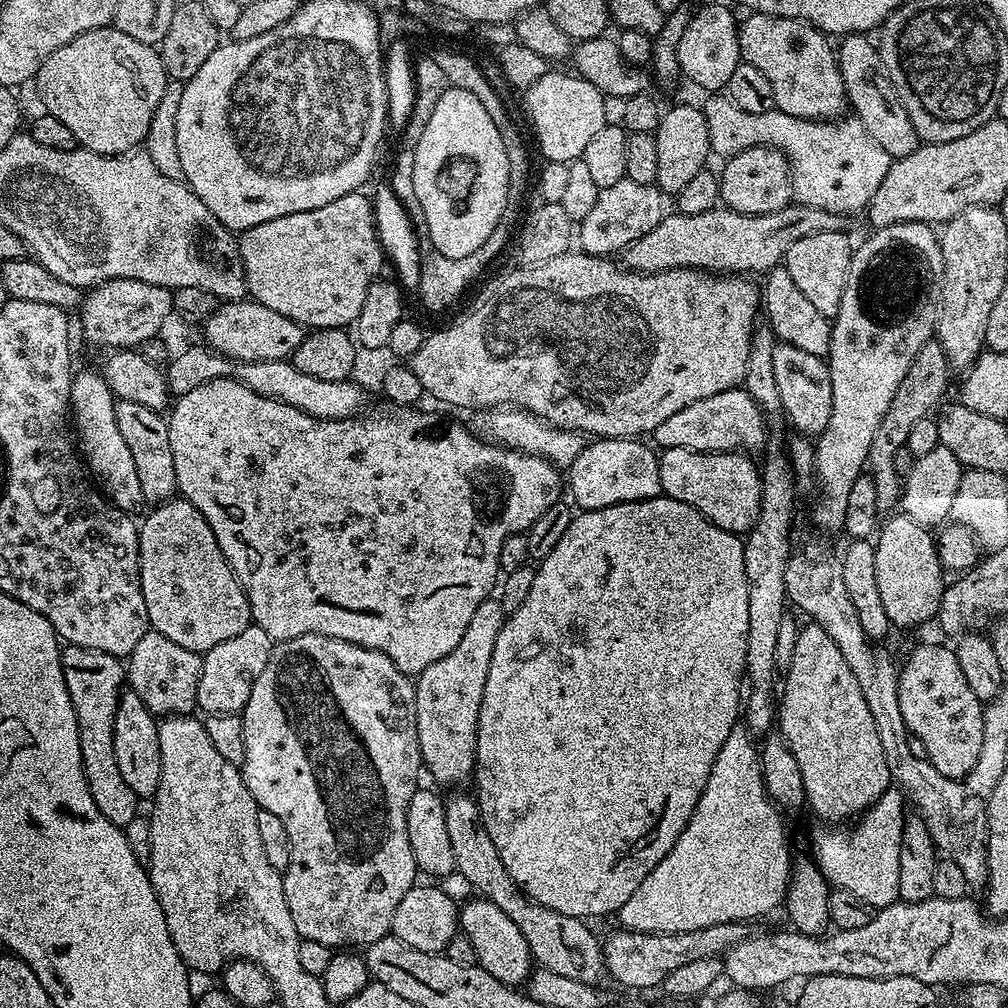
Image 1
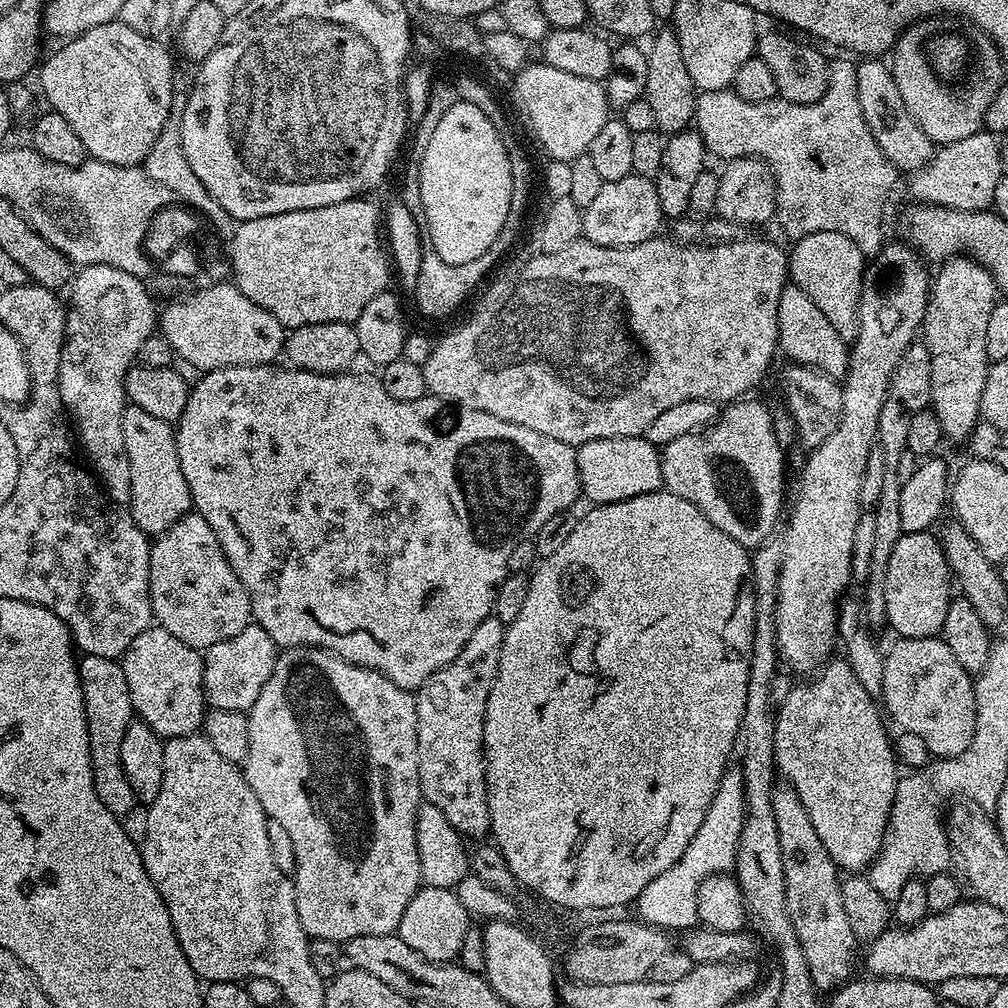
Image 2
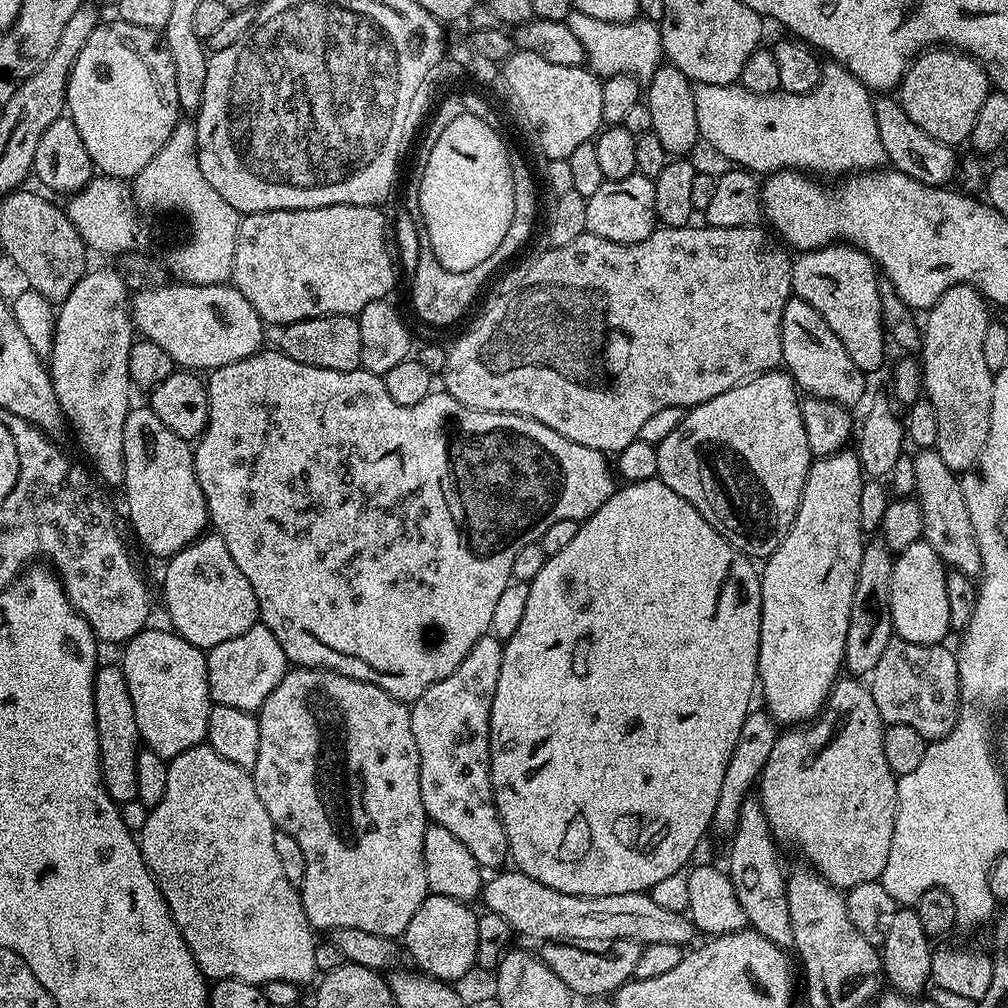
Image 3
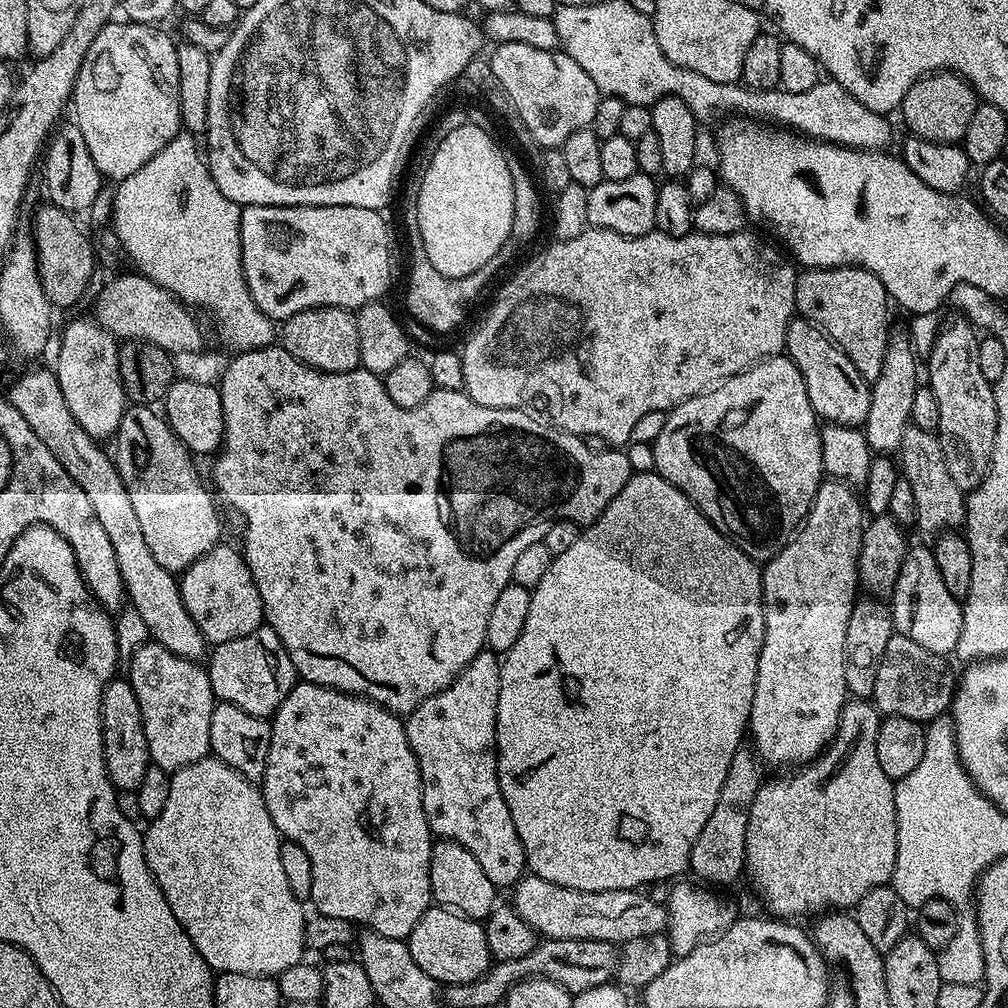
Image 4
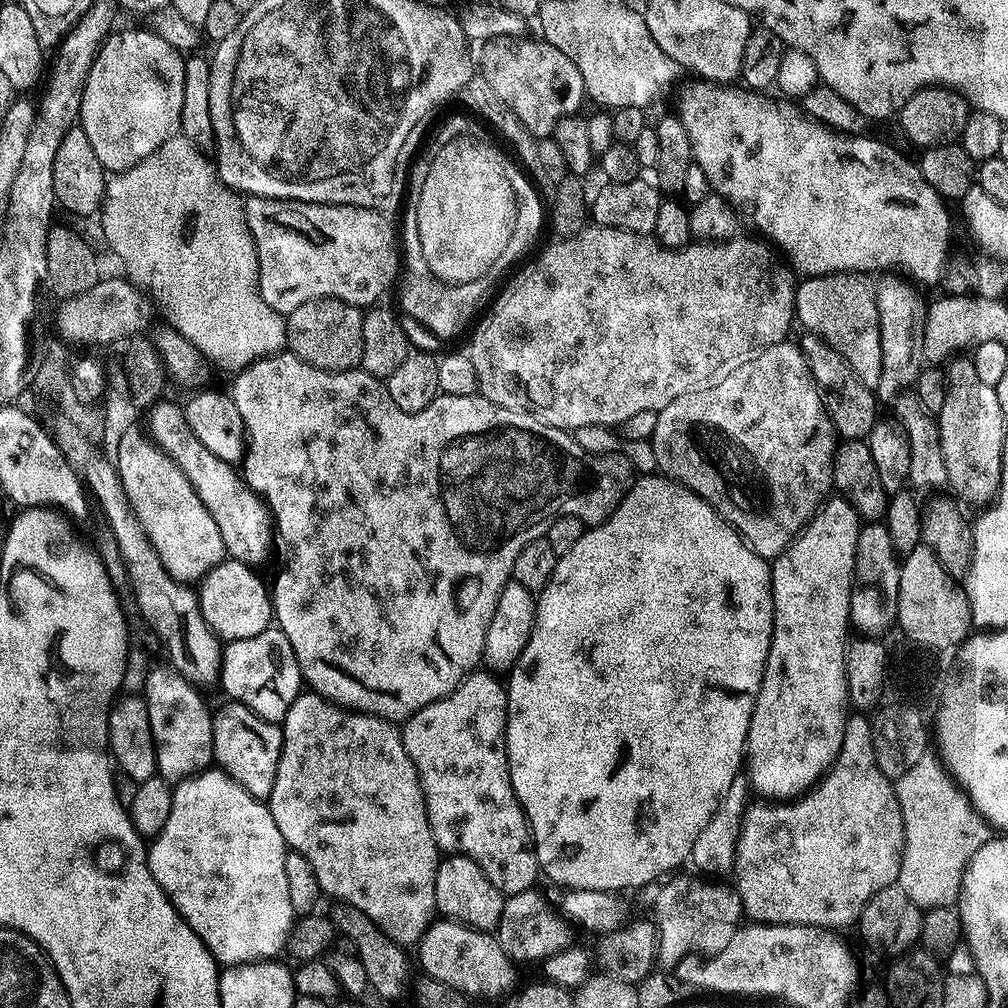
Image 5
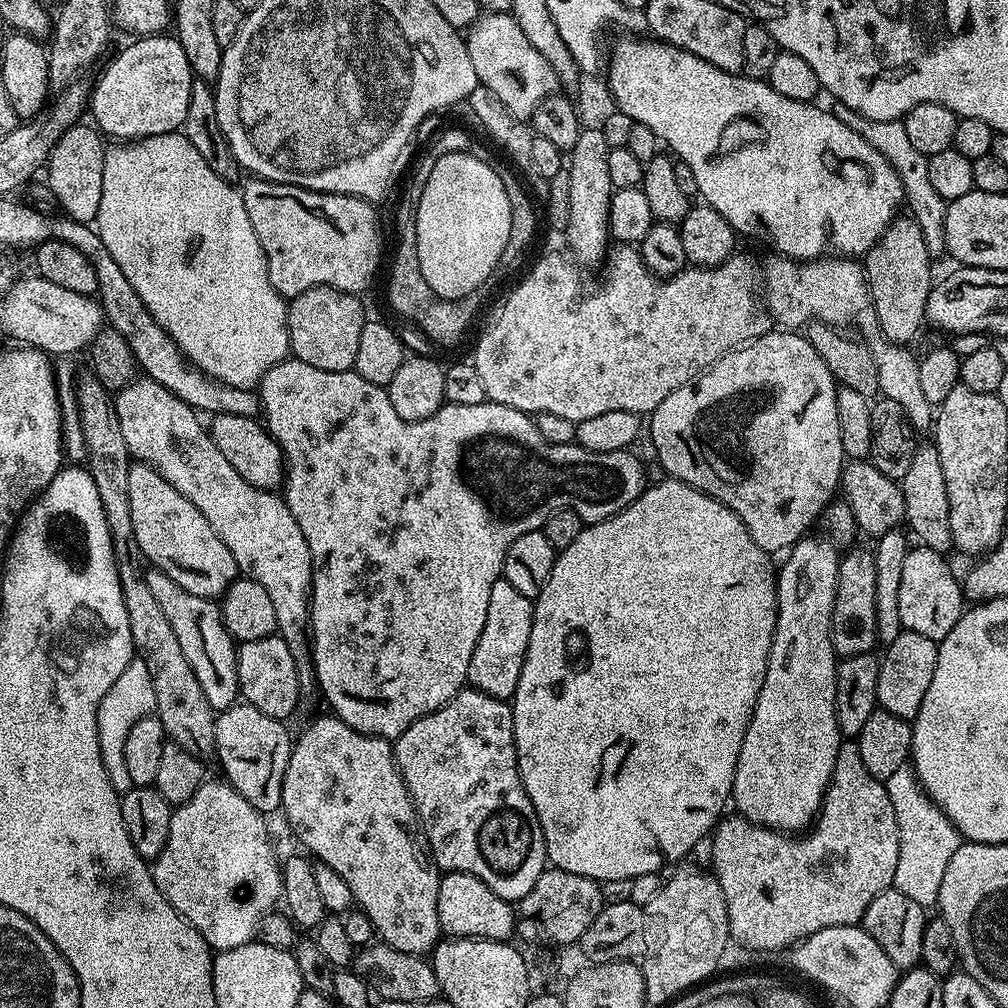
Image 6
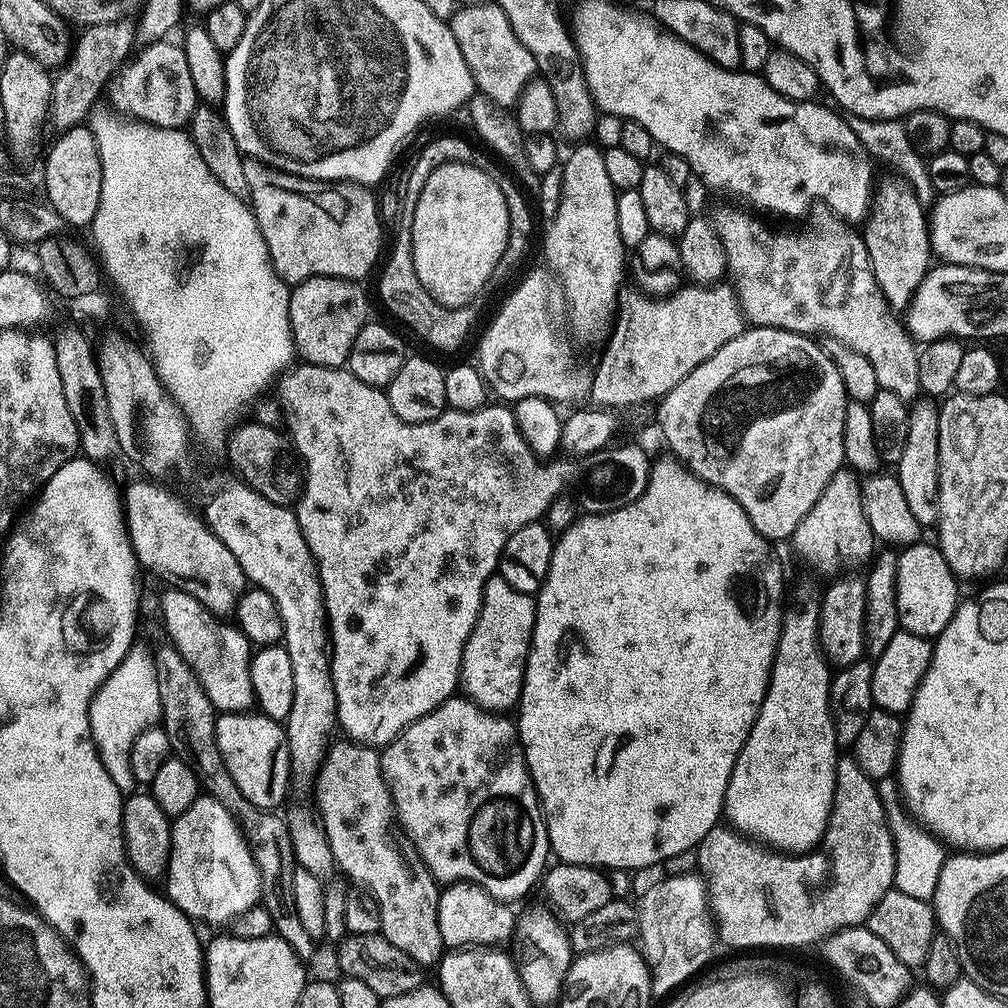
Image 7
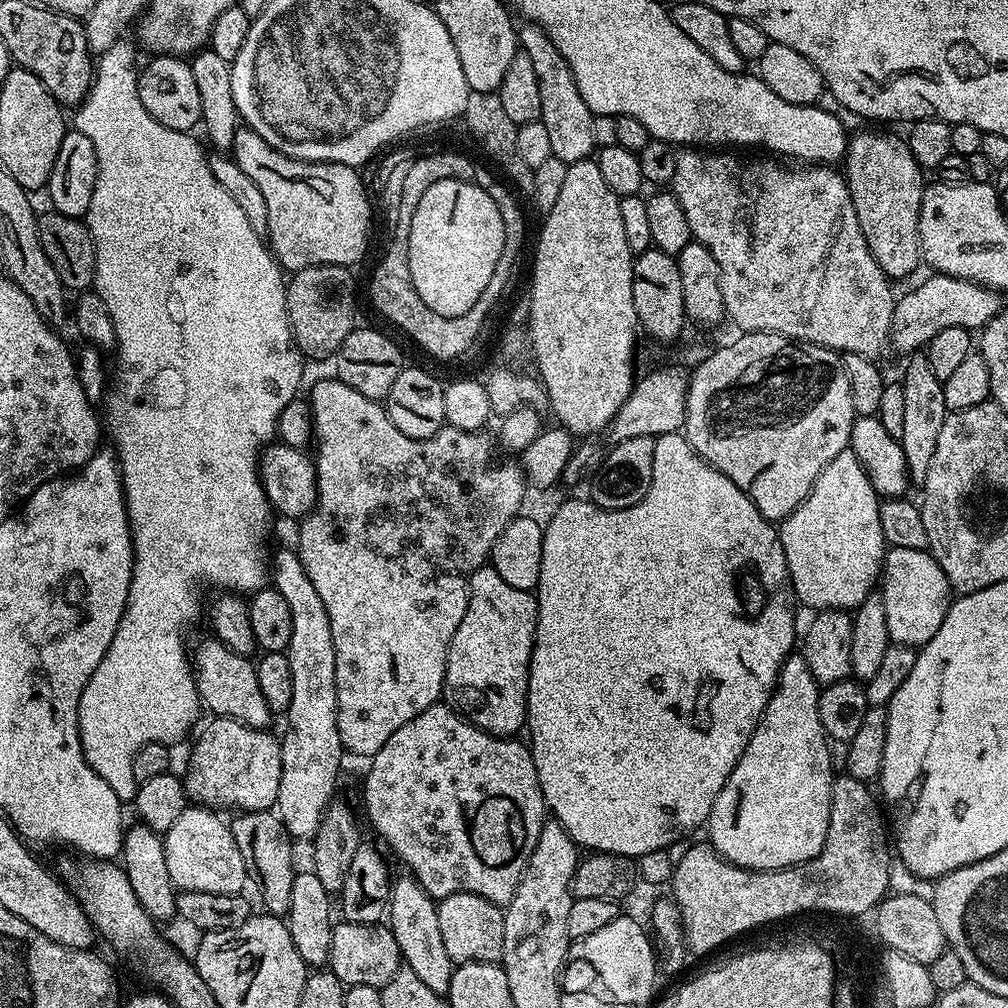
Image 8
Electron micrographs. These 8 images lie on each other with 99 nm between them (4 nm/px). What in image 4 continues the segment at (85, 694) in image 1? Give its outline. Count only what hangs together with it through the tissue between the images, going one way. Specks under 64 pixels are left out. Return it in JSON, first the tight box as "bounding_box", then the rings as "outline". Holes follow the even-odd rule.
{"bounding_box":[102,678,150,793],"outline":[[[113,678],[102,694],[102,742],[104,743],[104,761],[110,782],[117,793],[135,792],[142,786],[142,778],[146,778],[146,770],[150,767],[148,747],[146,746],[146,730],[142,726],[142,710],[138,706],[138,698],[134,694],[132,684],[127,678]]]}

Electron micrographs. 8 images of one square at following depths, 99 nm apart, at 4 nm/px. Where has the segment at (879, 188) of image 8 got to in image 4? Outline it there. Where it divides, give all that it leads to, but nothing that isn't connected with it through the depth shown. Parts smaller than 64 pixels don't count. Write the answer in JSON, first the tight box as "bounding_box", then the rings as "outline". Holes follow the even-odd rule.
{"bounding_box":[862,334,918,453],"outline":[[[904,334],[893,335],[888,342],[886,358],[882,362],[882,371],[878,373],[876,380],[871,381],[870,414],[862,426],[866,442],[871,446],[873,453],[895,453],[902,442],[902,434],[910,427],[914,394],[918,387],[916,363],[918,363],[918,357],[912,348],[911,339]]]}

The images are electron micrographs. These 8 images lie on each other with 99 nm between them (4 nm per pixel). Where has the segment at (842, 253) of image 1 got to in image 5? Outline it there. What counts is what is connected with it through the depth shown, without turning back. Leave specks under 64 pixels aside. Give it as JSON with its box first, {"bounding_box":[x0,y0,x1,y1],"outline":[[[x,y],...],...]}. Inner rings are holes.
{"bounding_box":[795,272,882,389],"outline":[[[833,272],[831,276],[810,276],[801,279],[796,284],[795,319],[804,327],[803,331],[810,336],[816,336],[822,342],[836,350],[854,370],[858,382],[862,386],[875,389],[878,378],[882,378],[882,334],[878,322],[878,302],[873,281],[854,272]]]}

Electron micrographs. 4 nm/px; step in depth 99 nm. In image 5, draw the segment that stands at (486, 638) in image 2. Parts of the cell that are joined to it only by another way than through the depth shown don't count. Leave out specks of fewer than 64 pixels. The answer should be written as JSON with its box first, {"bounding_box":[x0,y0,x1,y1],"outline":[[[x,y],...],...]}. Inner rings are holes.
{"bounding_box":[402,670,538,897],"outline":[[[487,670],[468,675],[446,698],[430,702],[411,718],[403,721],[402,735],[406,754],[414,762],[420,776],[426,814],[434,842],[441,853],[468,856],[494,882],[505,897],[529,891],[538,877],[536,852],[532,848],[532,832],[522,806],[512,789],[506,754],[506,722],[508,721],[508,689]]]}

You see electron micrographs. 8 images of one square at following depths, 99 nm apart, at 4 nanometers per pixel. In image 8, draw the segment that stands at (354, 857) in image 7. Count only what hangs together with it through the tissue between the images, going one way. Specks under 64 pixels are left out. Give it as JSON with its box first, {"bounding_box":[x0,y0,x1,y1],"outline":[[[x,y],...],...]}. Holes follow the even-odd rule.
{"bounding_box":[390,874,453,994],"outline":[[[403,874],[396,876],[392,885],[390,901],[390,927],[400,955],[407,971],[418,974],[418,978],[430,990],[446,994],[450,990],[453,962],[450,954],[446,954],[446,945],[442,943],[442,929],[438,926],[437,901],[426,889],[416,881],[415,876]]]}

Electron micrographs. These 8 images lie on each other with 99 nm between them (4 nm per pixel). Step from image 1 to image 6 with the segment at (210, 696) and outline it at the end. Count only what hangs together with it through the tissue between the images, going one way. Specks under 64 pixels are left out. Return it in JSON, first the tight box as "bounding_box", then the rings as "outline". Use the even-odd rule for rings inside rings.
{"bounding_box":[236,634,302,721],"outline":[[[273,634],[257,640],[245,640],[239,645],[236,654],[236,673],[240,683],[240,696],[253,704],[262,714],[275,720],[287,721],[288,715],[296,708],[300,700],[302,685],[296,663],[279,634]]]}

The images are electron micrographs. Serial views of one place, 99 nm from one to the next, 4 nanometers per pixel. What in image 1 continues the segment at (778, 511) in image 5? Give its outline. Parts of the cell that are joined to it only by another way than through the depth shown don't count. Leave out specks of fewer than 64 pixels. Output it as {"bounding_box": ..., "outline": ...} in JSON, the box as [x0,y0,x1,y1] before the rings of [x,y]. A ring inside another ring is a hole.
{"bounding_box":[659,448,760,534],"outline":[[[666,448],[659,453],[663,495],[686,502],[714,526],[727,532],[747,534],[760,509],[760,468],[743,451],[695,452],[685,448]]]}

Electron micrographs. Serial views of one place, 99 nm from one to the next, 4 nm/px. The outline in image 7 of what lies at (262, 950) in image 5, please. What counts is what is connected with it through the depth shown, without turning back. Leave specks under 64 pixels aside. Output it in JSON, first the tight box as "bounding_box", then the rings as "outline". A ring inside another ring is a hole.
{"bounding_box":[166,794,260,924],"outline":[[[201,794],[182,815],[171,821],[172,849],[168,859],[166,881],[168,889],[166,895],[173,904],[177,904],[193,921],[205,920],[214,924],[224,920],[227,916],[239,917],[246,910],[260,903],[260,871],[254,862],[248,843],[244,840],[244,833],[235,818],[213,796]]]}

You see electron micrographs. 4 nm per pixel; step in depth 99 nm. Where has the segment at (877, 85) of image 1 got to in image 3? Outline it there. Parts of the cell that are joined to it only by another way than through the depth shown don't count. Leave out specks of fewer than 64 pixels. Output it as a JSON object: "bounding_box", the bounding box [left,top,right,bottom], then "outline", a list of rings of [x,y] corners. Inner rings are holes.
{"bounding_box":[874,94,958,186],"outline":[[[880,94],[874,100],[874,118],[878,120],[878,138],[882,138],[882,147],[885,148],[888,155],[888,164],[895,171],[902,174],[910,174],[910,178],[918,178],[918,182],[944,186],[949,183],[948,179],[952,175],[957,175],[958,160],[949,145],[938,142],[926,134],[902,110],[899,99],[892,94]]]}

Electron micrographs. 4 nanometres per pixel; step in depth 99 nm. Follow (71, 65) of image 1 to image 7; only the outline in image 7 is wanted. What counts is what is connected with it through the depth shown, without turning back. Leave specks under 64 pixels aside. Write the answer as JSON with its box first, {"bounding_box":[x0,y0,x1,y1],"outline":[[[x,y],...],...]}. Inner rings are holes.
{"bounding_box":[119,39,198,129],"outline":[[[167,39],[156,44],[143,45],[123,65],[119,73],[120,100],[130,116],[144,120],[159,128],[183,129],[192,119],[198,106],[194,82],[190,70],[186,67],[186,54],[179,43],[168,44]],[[124,72],[124,73],[123,73]]]}

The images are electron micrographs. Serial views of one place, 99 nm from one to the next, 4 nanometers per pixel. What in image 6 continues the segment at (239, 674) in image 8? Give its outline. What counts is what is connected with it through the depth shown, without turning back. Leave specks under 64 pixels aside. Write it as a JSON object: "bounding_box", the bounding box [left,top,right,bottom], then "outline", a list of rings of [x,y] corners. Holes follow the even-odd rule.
{"bounding_box":[144,567,240,710],"outline":[[[154,567],[145,571],[144,581],[146,586],[150,586],[150,594],[154,594],[158,606],[162,606],[162,614],[166,614],[170,626],[174,626],[178,646],[182,646],[182,654],[186,654],[186,662],[190,662],[190,670],[194,670],[194,678],[198,678],[202,694],[206,694],[206,702],[210,702],[214,710],[231,708],[240,696],[240,683],[236,673],[238,648],[220,617],[217,601],[182,590],[178,582]]]}

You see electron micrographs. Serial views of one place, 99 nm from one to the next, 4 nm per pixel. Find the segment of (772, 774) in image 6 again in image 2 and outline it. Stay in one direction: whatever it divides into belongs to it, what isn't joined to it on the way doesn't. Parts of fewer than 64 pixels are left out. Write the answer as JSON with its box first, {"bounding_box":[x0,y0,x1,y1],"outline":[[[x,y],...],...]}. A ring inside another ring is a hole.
{"bounding_box":[776,243,929,673],"outline":[[[885,243],[876,253],[872,263],[869,263],[864,270],[864,281],[860,287],[856,339],[851,341],[848,370],[842,377],[844,390],[842,418],[838,418],[838,426],[834,434],[830,434],[830,438],[826,438],[822,446],[813,448],[807,453],[808,461],[800,472],[800,489],[796,492],[796,505],[792,508],[788,529],[785,530],[784,536],[782,535],[784,561],[778,578],[776,599],[776,651],[779,659],[783,663],[785,660],[789,664],[787,667],[793,673],[815,673],[833,655],[832,643],[835,645],[838,640],[836,630],[838,605],[845,595],[844,587],[852,580],[854,526],[862,511],[860,502],[862,474],[866,474],[868,458],[877,443],[878,414],[882,411],[882,402],[886,398],[890,374],[898,358],[902,358],[902,350],[906,350],[906,346],[910,346],[917,339],[928,305],[929,265],[911,244]]]}

